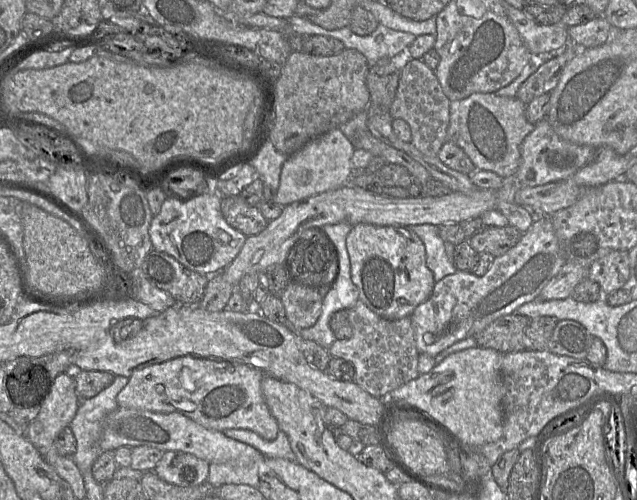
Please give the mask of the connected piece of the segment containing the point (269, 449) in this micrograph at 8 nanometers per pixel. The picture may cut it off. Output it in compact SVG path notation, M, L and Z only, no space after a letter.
M226 429L224 434L236 441L248 444L268 458L282 458L297 462L287 435L280 431L273 441L266 441L255 432L245 429Z

